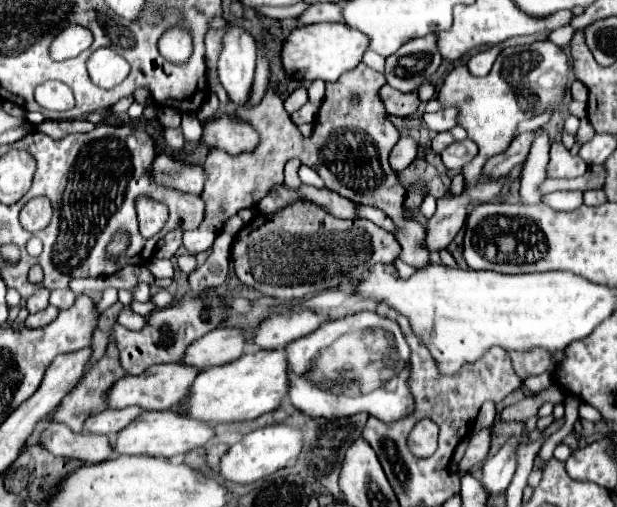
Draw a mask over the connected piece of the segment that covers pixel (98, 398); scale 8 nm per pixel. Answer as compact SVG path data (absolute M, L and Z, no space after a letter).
M114 339L110 341L108 349L106 349L106 355L96 361L90 371L82 377L82 381L68 393L68 397L58 405L58 409L50 415L52 421L58 421L58 423L64 423L66 427L70 427L74 433L82 431L82 425L86 421L86 417L98 413L98 411L104 411L106 409L106 393L110 389L110 385L114 385L114 381L118 381L120 377L124 377L126 371L122 369L120 365L120 359L118 359L118 349L116 349L116 343Z

